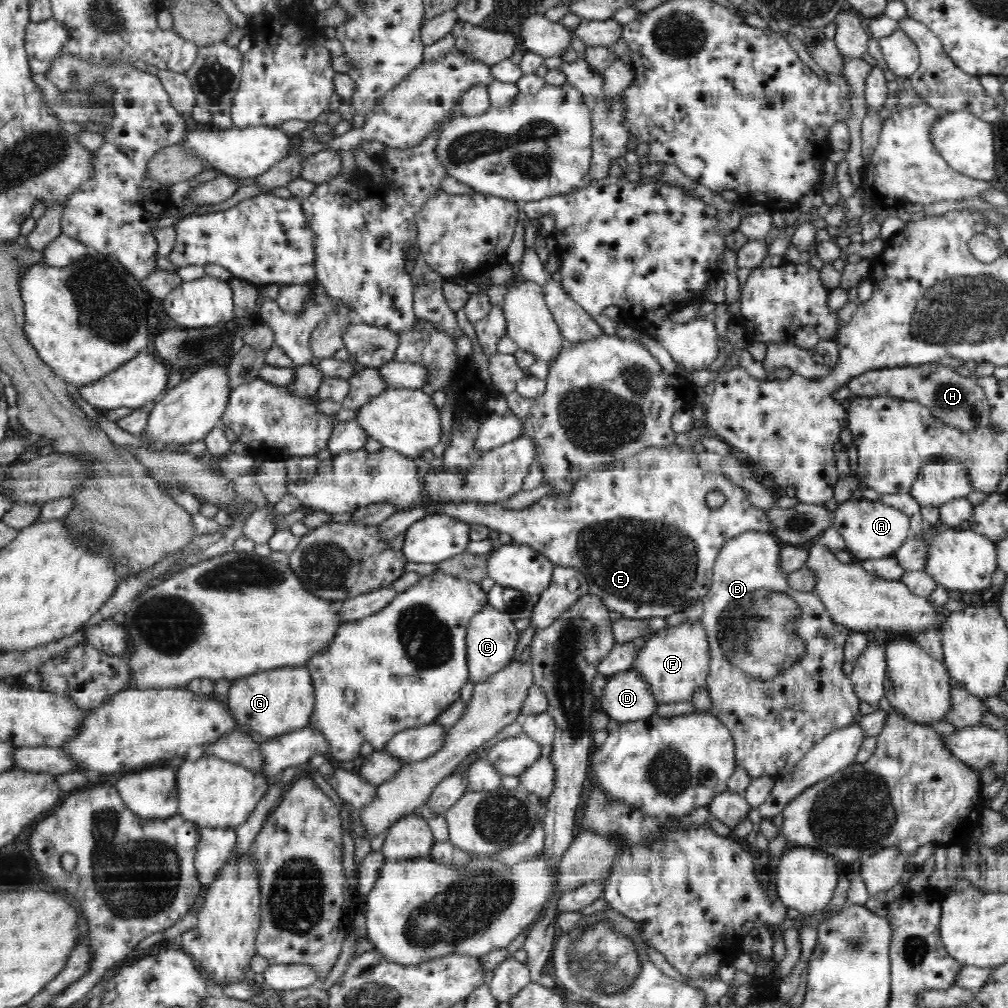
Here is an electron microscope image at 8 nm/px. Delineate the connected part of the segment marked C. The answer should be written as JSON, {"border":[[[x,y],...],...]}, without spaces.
{"border":[[[486,604],[486,608],[483,608],[474,618],[470,619],[467,628],[465,641],[470,682],[484,682],[489,676],[508,666],[512,662],[518,637],[520,637],[520,632],[514,627],[514,617]]]}

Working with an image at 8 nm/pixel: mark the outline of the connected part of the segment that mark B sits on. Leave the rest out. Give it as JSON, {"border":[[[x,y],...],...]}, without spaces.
{"border":[[[764,531],[748,532],[746,536],[738,536],[738,540],[730,540],[726,548],[718,553],[713,566],[712,582],[709,591],[702,599],[704,604],[703,615],[699,618],[709,642],[709,675],[705,680],[705,687],[711,696],[711,707],[708,712],[718,717],[730,730],[735,744],[735,759],[737,766],[742,767],[746,774],[757,779],[760,776],[769,775],[774,780],[781,779],[786,774],[794,772],[796,764],[804,758],[804,755],[817,743],[836,731],[837,728],[848,727],[849,724],[858,723],[861,719],[860,706],[861,700],[855,693],[855,686],[848,675],[848,665],[845,660],[843,650],[845,649],[846,639],[849,638],[849,628],[834,622],[826,606],[822,605],[822,598],[816,592],[802,592],[794,590],[789,586],[787,574],[783,573],[779,567],[779,554],[782,543],[772,534]]]}

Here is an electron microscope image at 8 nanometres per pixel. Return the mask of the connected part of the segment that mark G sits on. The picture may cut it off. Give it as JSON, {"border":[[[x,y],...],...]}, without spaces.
{"border":[[[305,666],[258,671],[240,680],[233,680],[227,696],[227,704],[232,709],[234,720],[268,739],[308,727],[314,702],[316,693],[313,677]]]}

